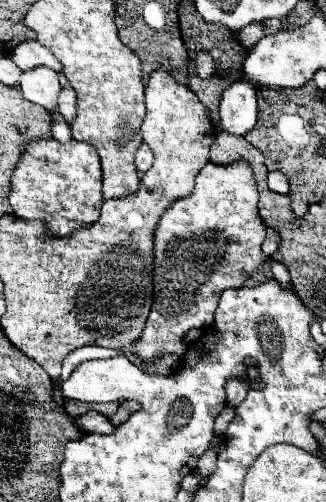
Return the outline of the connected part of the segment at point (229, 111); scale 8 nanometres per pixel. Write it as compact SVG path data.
M246 81L230 85L220 101L220 127L236 135L246 135L256 125L256 89Z

